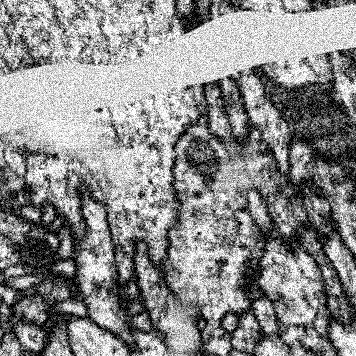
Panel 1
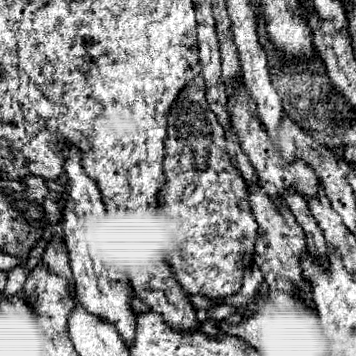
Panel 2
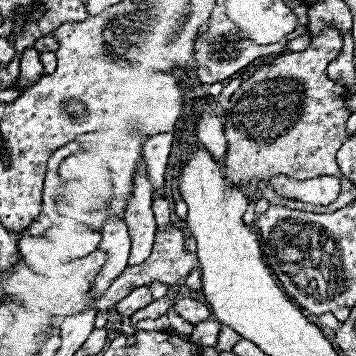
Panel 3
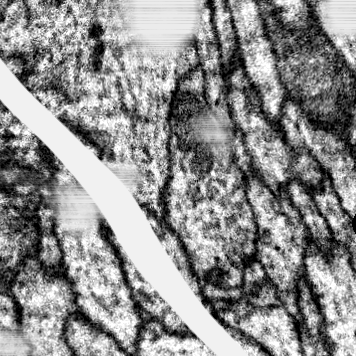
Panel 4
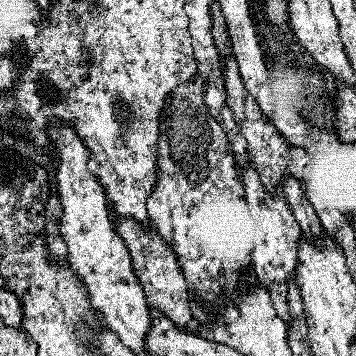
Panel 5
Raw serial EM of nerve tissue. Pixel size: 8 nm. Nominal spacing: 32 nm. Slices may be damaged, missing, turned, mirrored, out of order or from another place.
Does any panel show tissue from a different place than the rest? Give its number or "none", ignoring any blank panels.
3

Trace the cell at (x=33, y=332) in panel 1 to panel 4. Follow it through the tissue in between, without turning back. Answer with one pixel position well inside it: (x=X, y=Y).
(x=1, y=305)

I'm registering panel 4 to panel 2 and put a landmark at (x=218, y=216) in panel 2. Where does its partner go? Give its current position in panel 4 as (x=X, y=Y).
(x=218, y=213)

